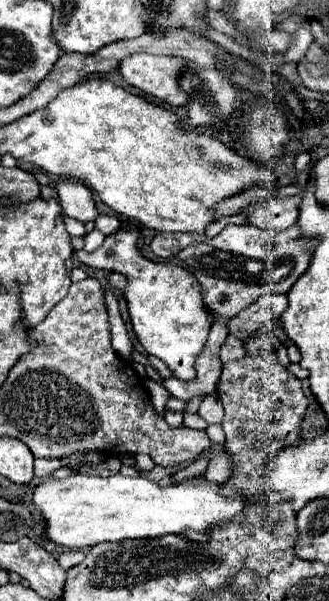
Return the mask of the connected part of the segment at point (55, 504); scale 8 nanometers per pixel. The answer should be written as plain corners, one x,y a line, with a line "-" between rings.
75,473
67,479
45,479
33,491
33,505
45,519
45,537
51,543
57,543
65,549
91,549
103,541
121,541
121,539
147,539
161,537
167,533
183,533
185,529
209,531
219,521
227,521
243,511
243,497
225,497
219,493
221,485
205,483
199,477
189,477
181,483
159,489
155,481
149,481
145,475
139,477
93,477
85,473

